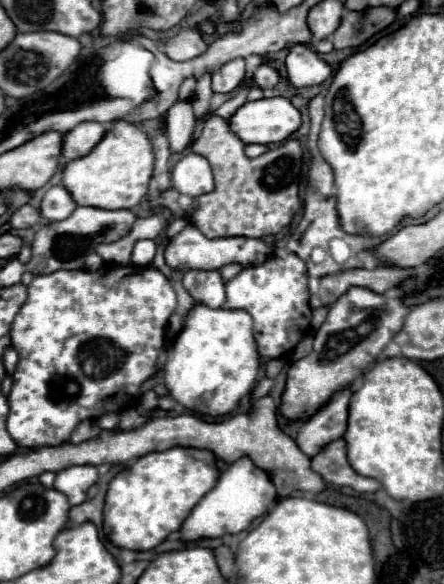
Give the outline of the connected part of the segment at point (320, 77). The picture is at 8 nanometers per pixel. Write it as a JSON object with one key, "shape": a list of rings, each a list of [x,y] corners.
{"shape":[[[304,45],[290,49],[290,55],[286,57],[286,69],[294,87],[320,85],[332,75],[330,63],[324,61],[314,49],[306,49]]]}

